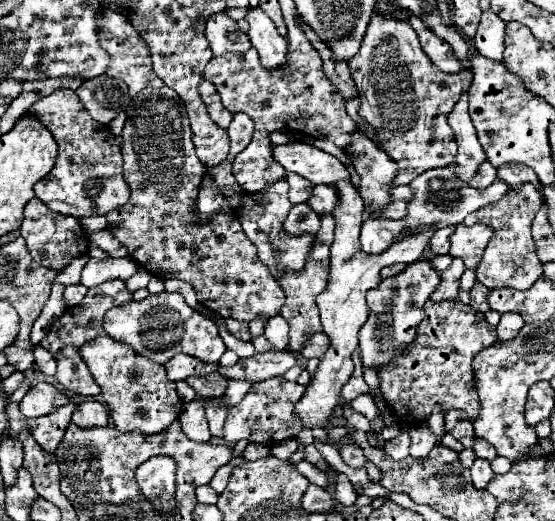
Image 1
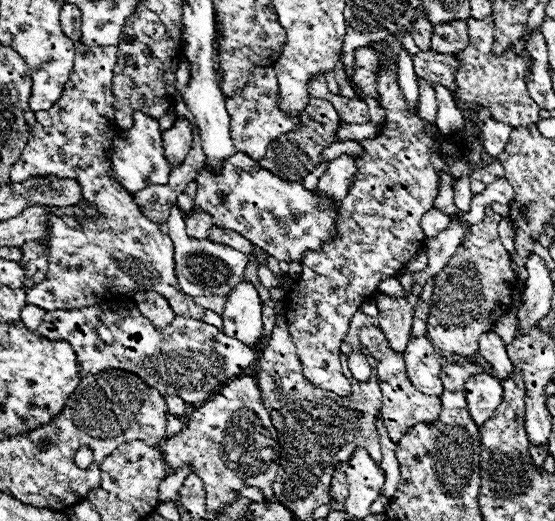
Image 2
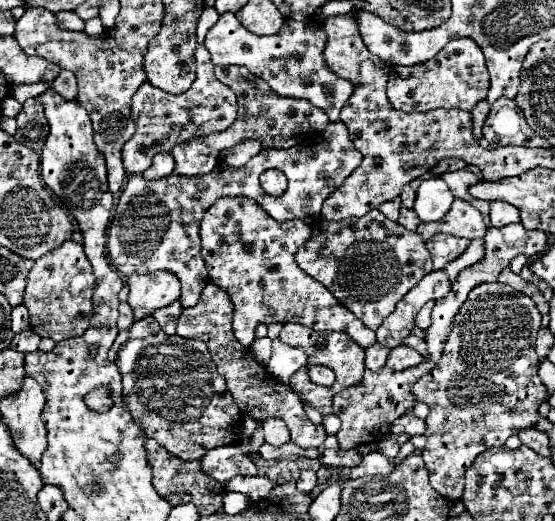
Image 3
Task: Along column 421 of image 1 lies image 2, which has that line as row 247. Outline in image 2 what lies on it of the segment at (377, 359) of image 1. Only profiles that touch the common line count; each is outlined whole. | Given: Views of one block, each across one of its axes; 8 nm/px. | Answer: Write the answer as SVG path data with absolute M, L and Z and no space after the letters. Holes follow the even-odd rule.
M236 152L232 158L226 160L222 174L210 174L208 166L202 168L202 172L195 178L198 184L194 206L208 210L214 226L220 226L224 230L236 230L238 234L244 234L252 244L274 256L276 260L284 262L300 262L302 256L308 250L318 252L324 242L330 240L330 236L336 236L336 220L340 216L338 206L324 194L306 190L302 182L288 182L272 174L270 170L262 168L256 160L252 160L248 154Z

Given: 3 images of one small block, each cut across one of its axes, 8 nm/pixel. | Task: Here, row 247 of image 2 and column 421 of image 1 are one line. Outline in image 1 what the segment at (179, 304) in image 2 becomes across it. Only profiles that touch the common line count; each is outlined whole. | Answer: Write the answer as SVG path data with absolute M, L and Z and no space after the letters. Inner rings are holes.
M388 4L388 12L374 12L360 52L348 62L360 90L360 116L376 128L380 148L400 166L394 186L410 184L418 174L440 166L448 166L462 182L470 182L474 172L478 172L478 166L486 160L468 116L468 92L462 92L470 88L472 72L446 74L438 70L438 66L422 52L418 34L410 22L398 20L394 10L396 6Z

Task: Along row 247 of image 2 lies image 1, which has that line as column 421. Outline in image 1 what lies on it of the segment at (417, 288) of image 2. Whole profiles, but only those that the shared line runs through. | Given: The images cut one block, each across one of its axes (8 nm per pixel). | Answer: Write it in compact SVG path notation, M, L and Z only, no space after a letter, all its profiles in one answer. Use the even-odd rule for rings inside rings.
M426 424L414 426L408 430L412 444L410 444L410 456L412 458L426 458L428 452L436 446L436 438L432 436L432 432L428 430Z

